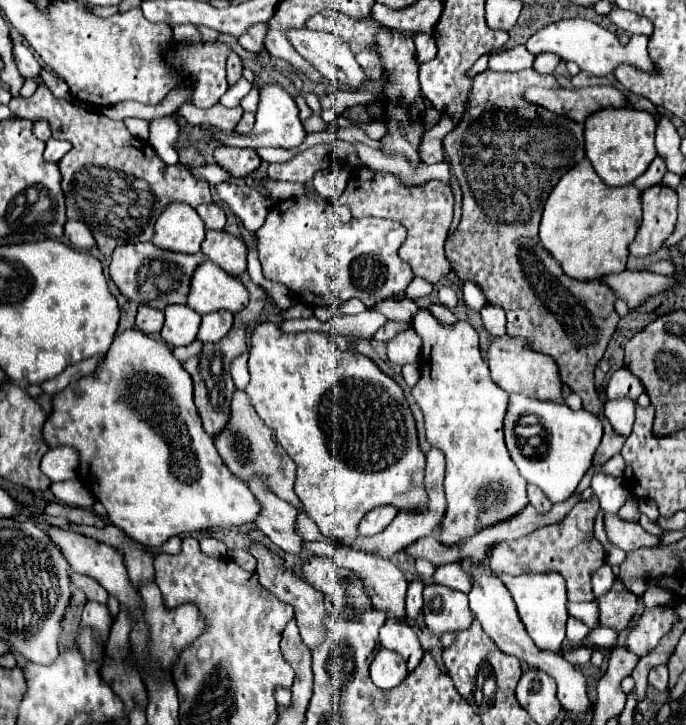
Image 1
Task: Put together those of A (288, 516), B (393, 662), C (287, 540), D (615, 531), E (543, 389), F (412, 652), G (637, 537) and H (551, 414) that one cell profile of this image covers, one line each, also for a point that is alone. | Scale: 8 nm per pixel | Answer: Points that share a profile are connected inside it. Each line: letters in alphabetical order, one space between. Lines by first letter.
A C
B
D G
E
F
H

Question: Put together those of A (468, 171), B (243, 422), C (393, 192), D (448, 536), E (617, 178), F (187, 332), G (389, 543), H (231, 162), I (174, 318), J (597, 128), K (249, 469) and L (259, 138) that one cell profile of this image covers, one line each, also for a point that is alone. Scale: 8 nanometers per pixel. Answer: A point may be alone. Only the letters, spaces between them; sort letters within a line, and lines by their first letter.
A
B K
C
D
E J
F I
G
H
L

